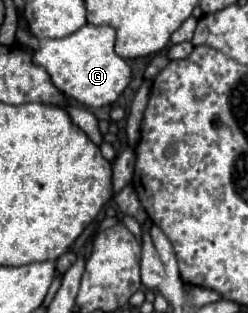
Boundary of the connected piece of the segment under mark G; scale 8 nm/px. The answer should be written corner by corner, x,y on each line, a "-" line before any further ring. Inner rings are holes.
86,24
66,38
44,42
34,54
34,64
44,66
54,86
74,102
88,108
109,106
118,100
132,77
126,60
114,52
114,38
116,32
112,26

